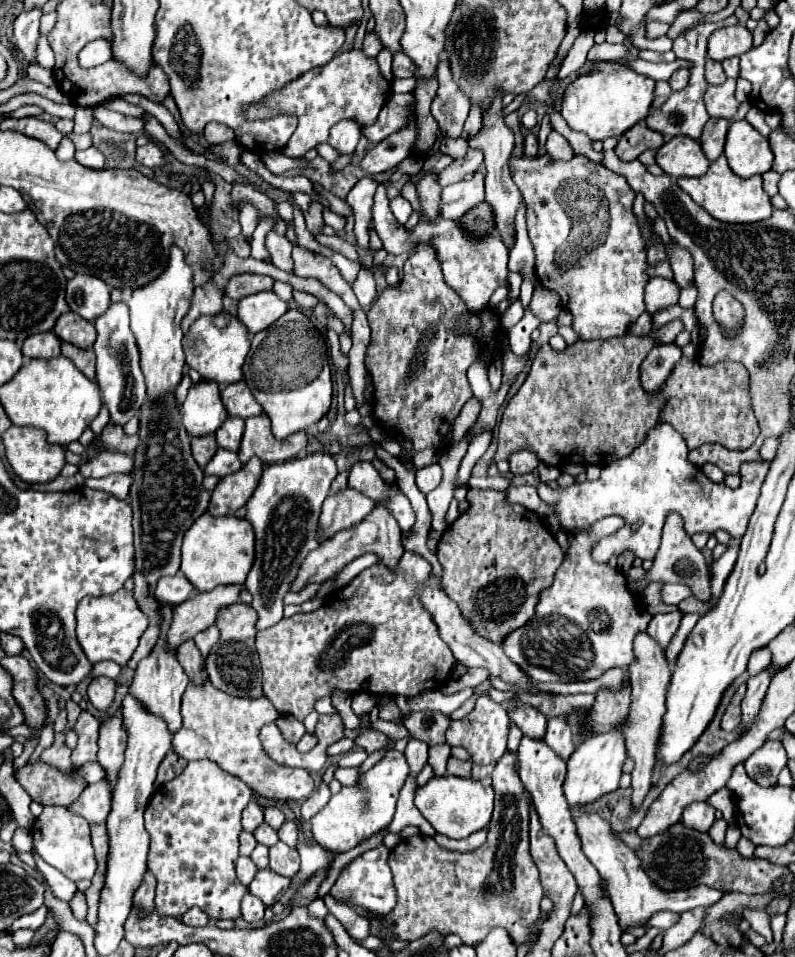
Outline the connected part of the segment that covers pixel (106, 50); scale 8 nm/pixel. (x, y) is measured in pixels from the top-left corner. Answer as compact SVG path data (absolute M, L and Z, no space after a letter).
M98 39L88 43L80 53L78 53L78 61L81 67L89 69L108 61L112 57L112 47L106 39Z

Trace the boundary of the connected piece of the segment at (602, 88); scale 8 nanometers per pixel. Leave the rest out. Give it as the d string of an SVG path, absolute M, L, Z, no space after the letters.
M596 61L592 63L592 67L596 69L594 73L580 75L564 89L562 117L568 121L570 129L582 131L594 141L620 137L630 127L634 127L636 123L648 117L656 83L650 77L628 69L622 63Z

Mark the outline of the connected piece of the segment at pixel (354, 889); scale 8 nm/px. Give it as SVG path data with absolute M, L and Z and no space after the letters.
M384 845L366 851L358 859L354 859L336 879L334 887L330 889L330 895L340 903L352 903L360 909L364 909L370 915L388 915L392 907L396 905L396 891L392 883L392 873L388 867L388 849Z

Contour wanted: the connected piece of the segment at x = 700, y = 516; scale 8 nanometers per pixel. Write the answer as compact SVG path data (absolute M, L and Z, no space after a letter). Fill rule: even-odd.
M662 423L650 431L646 441L632 455L614 459L610 465L606 465L596 481L574 483L566 489L552 489L550 485L540 483L538 495L542 501L554 505L554 511L560 517L560 525L564 525L568 533L586 529L590 523L596 523L606 515L624 517L624 527L594 547L594 559L600 563L608 561L612 555L620 555L626 549L634 551L640 559L654 559L660 547L662 525L670 511L682 515L690 535L724 529L734 539L740 539L746 533L746 523L750 521L750 511L754 511L754 503L758 501L758 491L762 487L762 479L766 477L768 465L768 461L744 463L739 474L742 485L738 489L716 485L706 479L702 469L688 463L688 447L682 435L678 435L678 431L674 431L674 427L668 423ZM638 519L644 523L636 533L632 533L630 527Z

